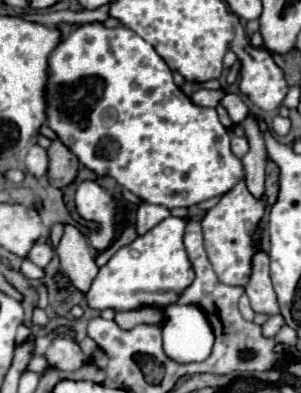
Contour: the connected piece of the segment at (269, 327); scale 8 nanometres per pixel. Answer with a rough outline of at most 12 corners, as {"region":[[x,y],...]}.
{"region":[[281,315],[269,317],[263,325],[263,337],[275,337],[285,325]]}

